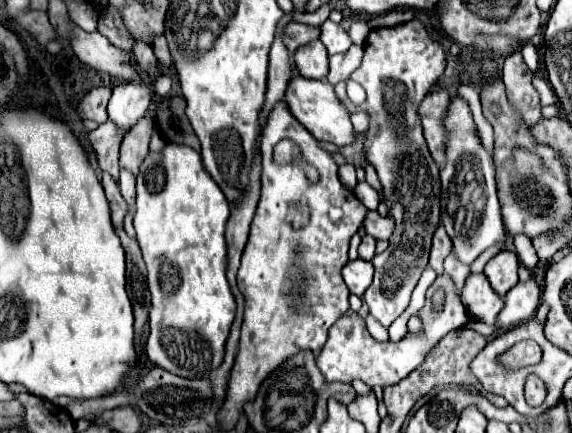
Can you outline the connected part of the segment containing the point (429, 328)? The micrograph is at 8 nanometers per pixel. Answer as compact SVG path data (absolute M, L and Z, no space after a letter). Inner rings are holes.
M442 273L434 279L434 283L428 287L426 291L426 305L416 313L422 319L422 329L418 333L406 333L400 341L376 341L372 339L372 335L366 329L364 319L356 313L356 311L346 311L346 315L342 315L332 327L330 327L330 335L326 345L322 347L320 355L316 357L316 365L320 369L320 373L326 377L326 383L352 383L356 379L364 381L370 387L390 387L400 383L410 371L414 371L424 359L426 355L434 349L434 345L452 329L460 329L468 323L468 315L466 309L460 301L460 295L456 293L456 285L452 281L452 277L448 273ZM436 289L446 289L446 301L444 301L444 309L440 313L432 311L432 293Z

